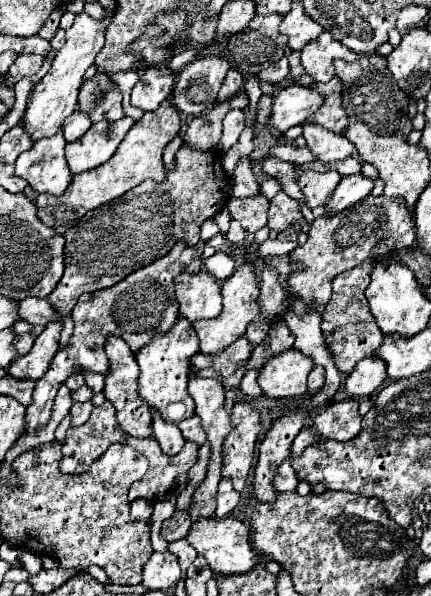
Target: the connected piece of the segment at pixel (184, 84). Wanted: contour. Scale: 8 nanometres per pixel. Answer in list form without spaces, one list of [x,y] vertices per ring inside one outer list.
[[[205,56],[187,64],[179,72],[173,90],[175,106],[185,114],[203,114],[211,110],[229,68],[229,62],[221,56]]]

